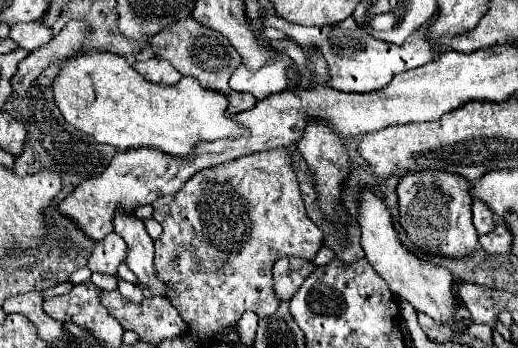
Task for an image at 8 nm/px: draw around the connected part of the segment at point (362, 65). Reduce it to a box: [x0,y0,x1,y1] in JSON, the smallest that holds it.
[285,18,437,92]

